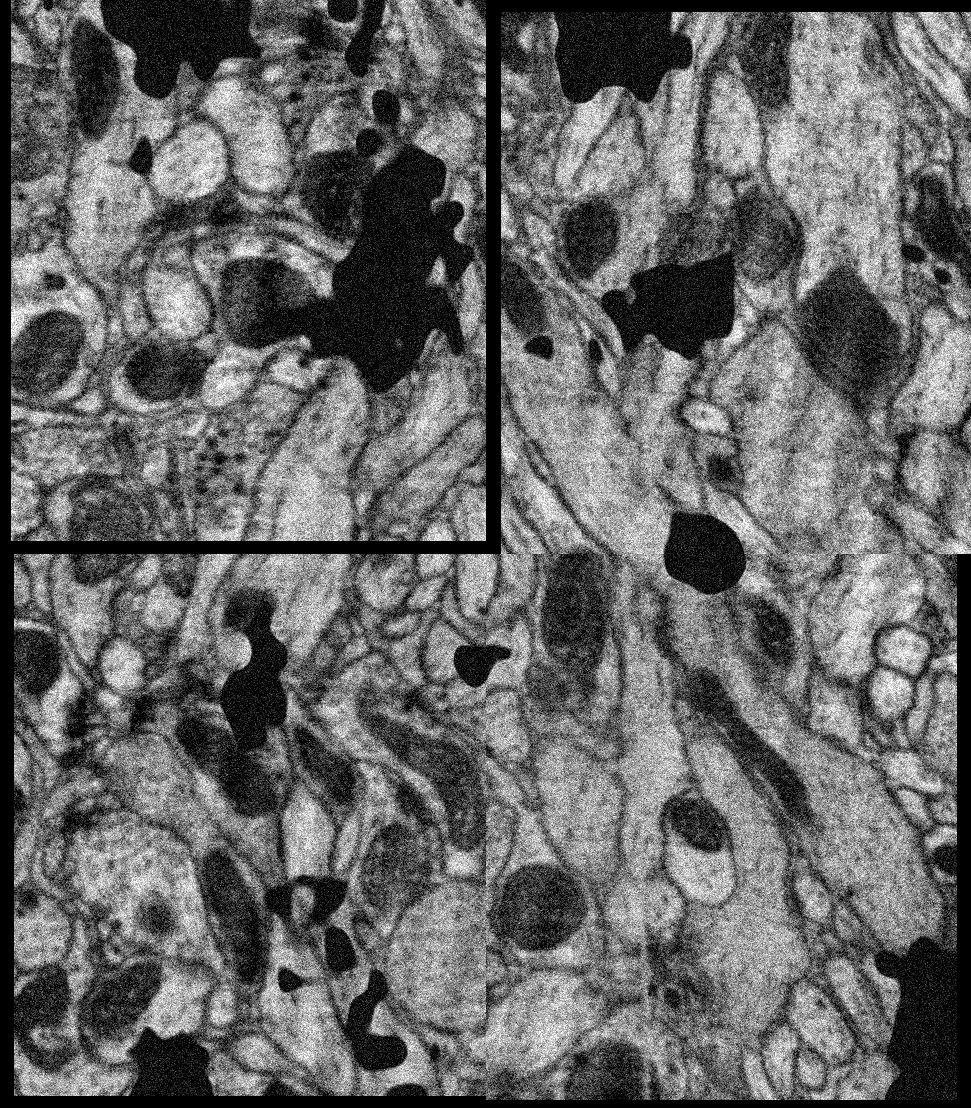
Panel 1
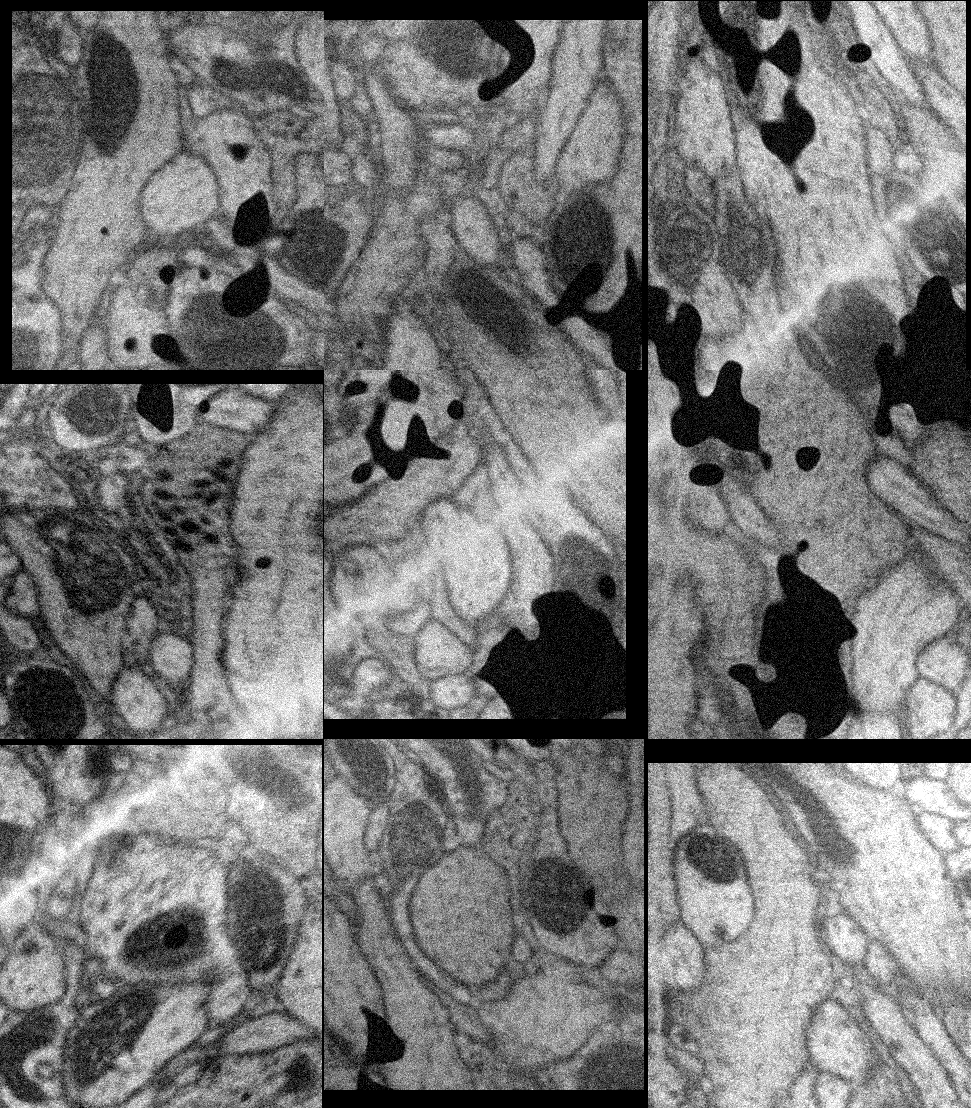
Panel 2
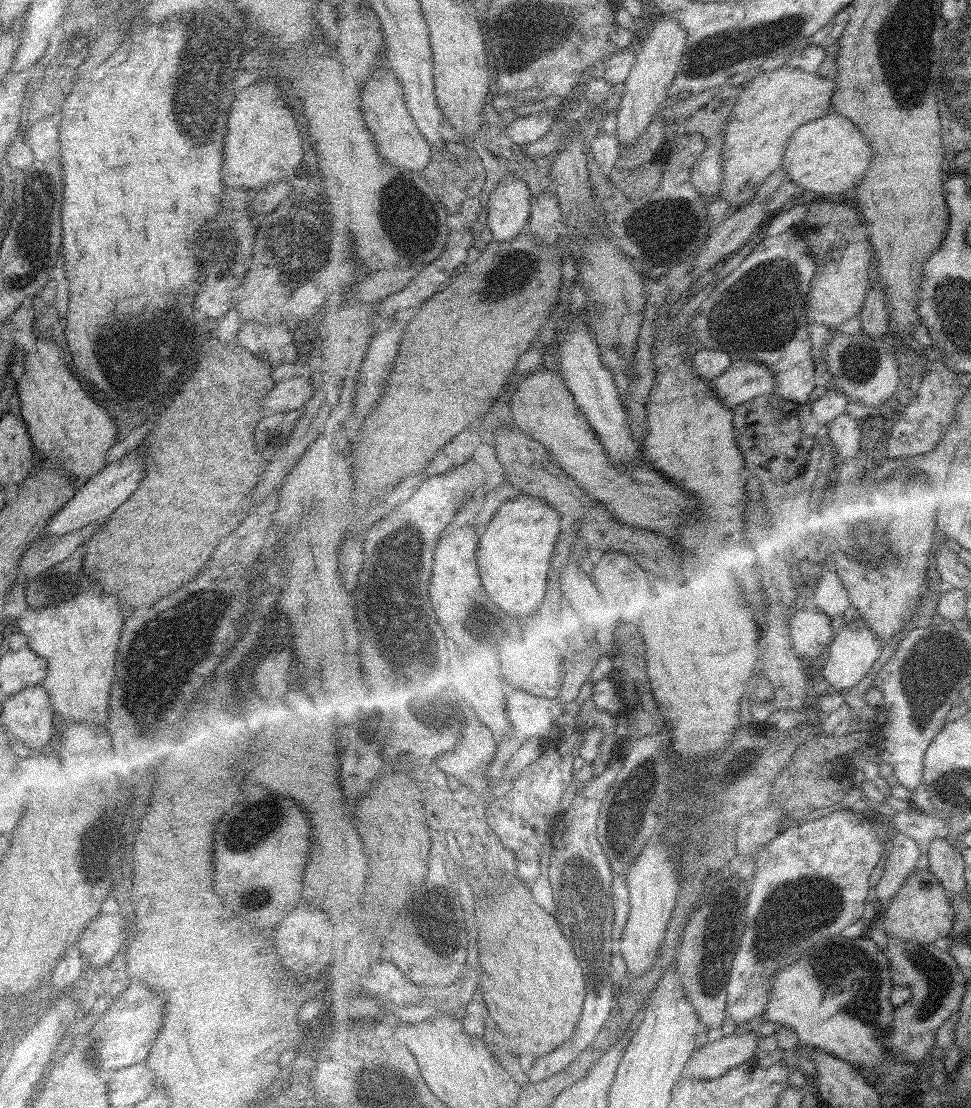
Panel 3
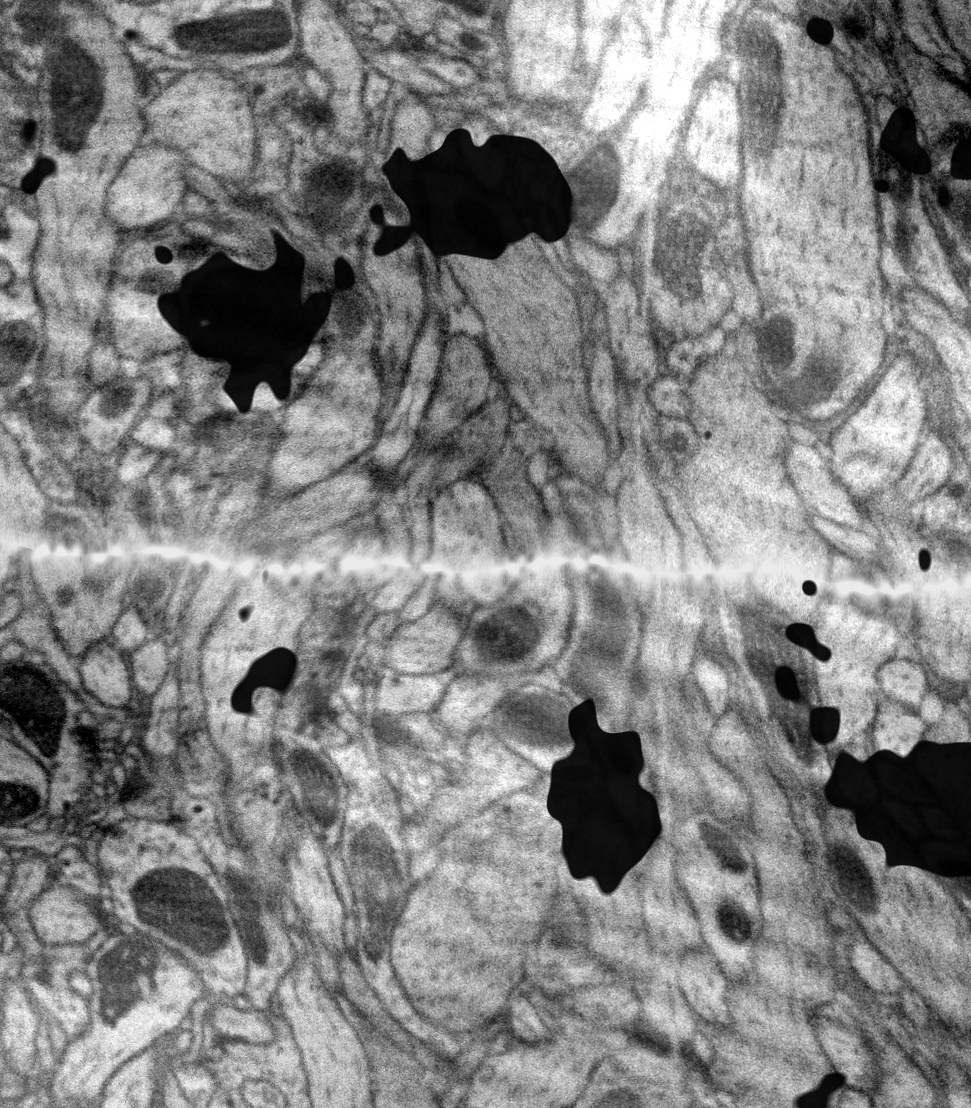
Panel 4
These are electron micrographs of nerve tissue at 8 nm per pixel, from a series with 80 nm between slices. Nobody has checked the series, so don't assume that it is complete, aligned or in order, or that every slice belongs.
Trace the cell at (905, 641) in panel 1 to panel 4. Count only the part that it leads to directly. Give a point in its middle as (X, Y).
(908, 682)

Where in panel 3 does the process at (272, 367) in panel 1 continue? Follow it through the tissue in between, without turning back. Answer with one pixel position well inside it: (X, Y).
(742, 383)

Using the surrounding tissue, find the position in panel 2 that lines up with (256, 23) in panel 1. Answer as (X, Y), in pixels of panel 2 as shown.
(252, 69)

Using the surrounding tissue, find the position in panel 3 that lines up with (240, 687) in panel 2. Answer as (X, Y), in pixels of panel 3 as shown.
(745, 659)

